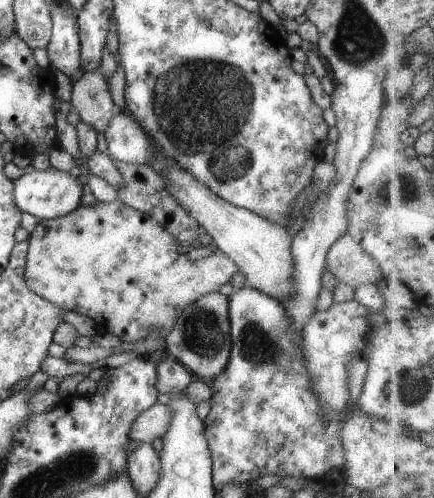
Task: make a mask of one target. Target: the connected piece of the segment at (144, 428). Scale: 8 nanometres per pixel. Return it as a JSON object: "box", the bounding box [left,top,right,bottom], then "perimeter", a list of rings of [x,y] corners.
{"box":[128,403,171,445],"perimeter":[[[154,403],[133,419],[128,436],[136,442],[139,440],[150,445],[152,440],[164,436],[170,418],[171,410],[166,405]]]}

